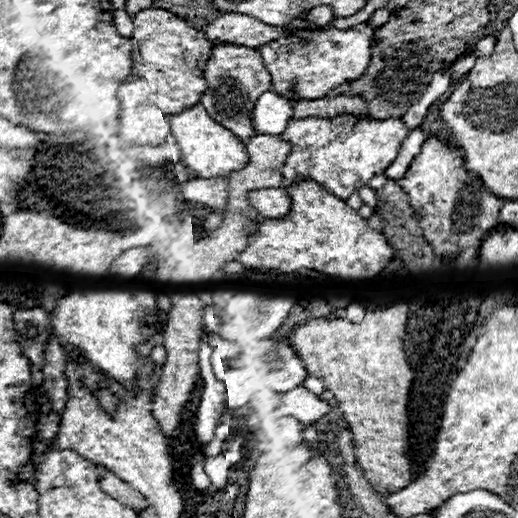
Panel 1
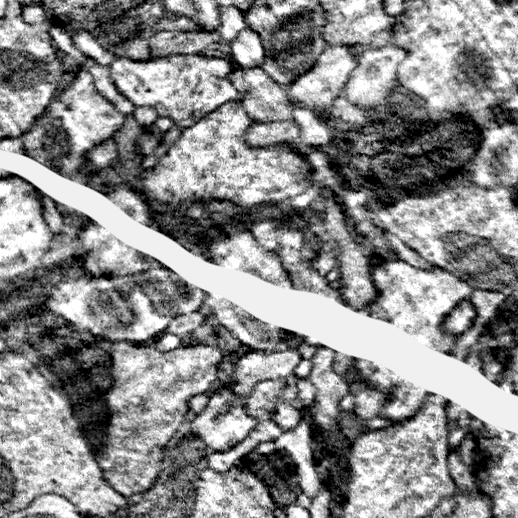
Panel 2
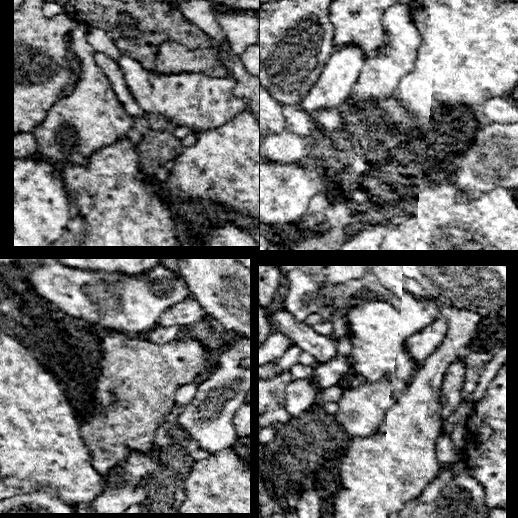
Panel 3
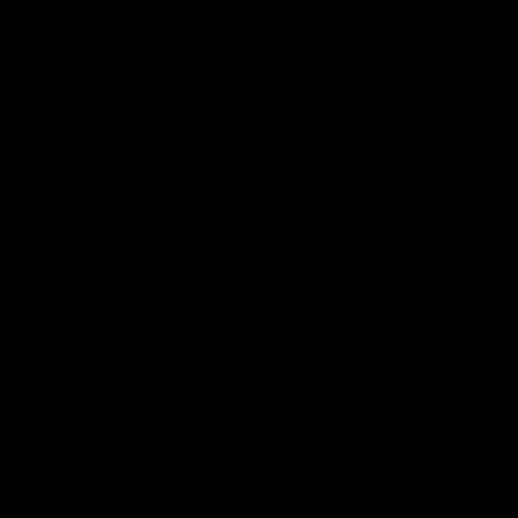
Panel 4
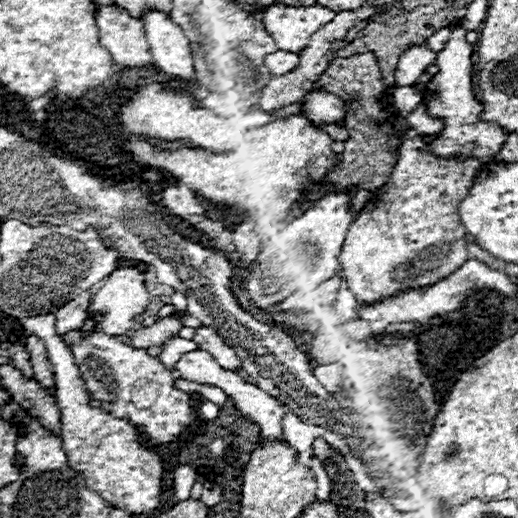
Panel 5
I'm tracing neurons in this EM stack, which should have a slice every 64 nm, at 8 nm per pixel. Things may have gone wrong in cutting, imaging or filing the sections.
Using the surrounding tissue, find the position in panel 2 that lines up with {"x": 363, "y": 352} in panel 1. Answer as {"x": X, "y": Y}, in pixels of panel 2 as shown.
{"x": 159, "y": 377}

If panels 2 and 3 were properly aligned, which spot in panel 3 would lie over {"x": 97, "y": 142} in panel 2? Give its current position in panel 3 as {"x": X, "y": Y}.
{"x": 109, "y": 145}

